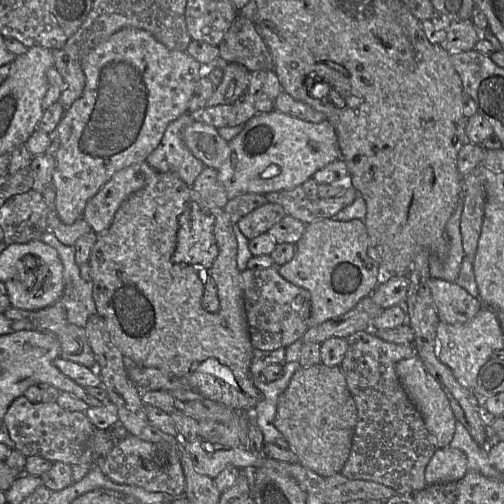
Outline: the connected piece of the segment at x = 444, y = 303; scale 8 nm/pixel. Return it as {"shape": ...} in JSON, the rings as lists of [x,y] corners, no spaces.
{"shape":[[[430,277],[428,286],[440,321],[464,324],[484,306],[478,297],[471,296],[455,282]]]}

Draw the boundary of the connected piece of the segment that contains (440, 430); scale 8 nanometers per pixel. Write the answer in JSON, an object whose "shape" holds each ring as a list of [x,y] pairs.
{"shape":[[[417,355],[400,360],[396,363],[395,368],[397,377],[406,395],[425,422],[425,426],[430,434],[430,441],[437,449],[448,447],[453,439],[457,420],[440,383],[427,371]]]}

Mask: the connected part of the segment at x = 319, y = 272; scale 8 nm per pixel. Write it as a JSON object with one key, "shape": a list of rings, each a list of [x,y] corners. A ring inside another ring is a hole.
{"shape":[[[325,218],[306,224],[302,237],[295,243],[293,258],[276,266],[287,281],[310,294],[311,311],[308,326],[317,326],[347,313],[378,284],[379,263],[368,253],[369,237],[364,221],[339,221]]]}

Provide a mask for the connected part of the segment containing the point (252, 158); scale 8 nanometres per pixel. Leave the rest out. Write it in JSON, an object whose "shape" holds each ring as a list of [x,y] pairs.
{"shape":[[[280,111],[258,113],[228,142],[228,157],[218,169],[218,180],[222,183],[228,199],[247,193],[266,194],[301,186],[316,171],[339,158],[336,129],[329,120],[314,123]]]}

